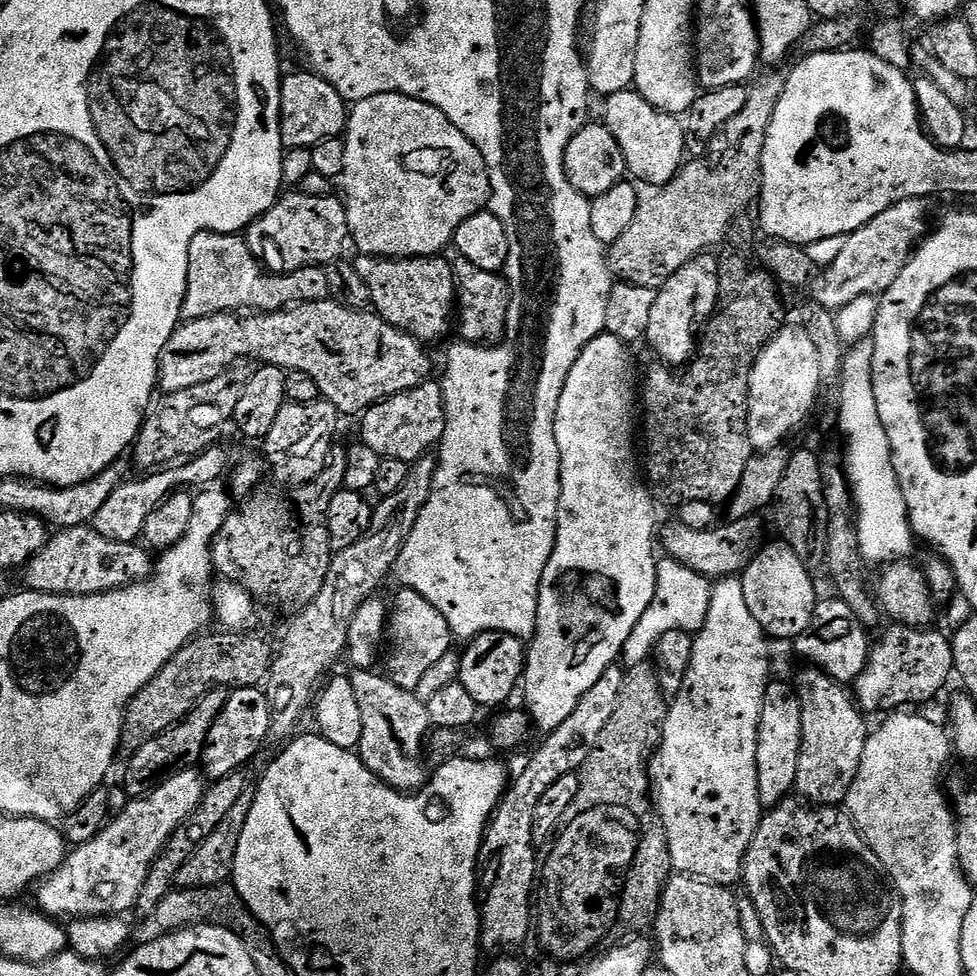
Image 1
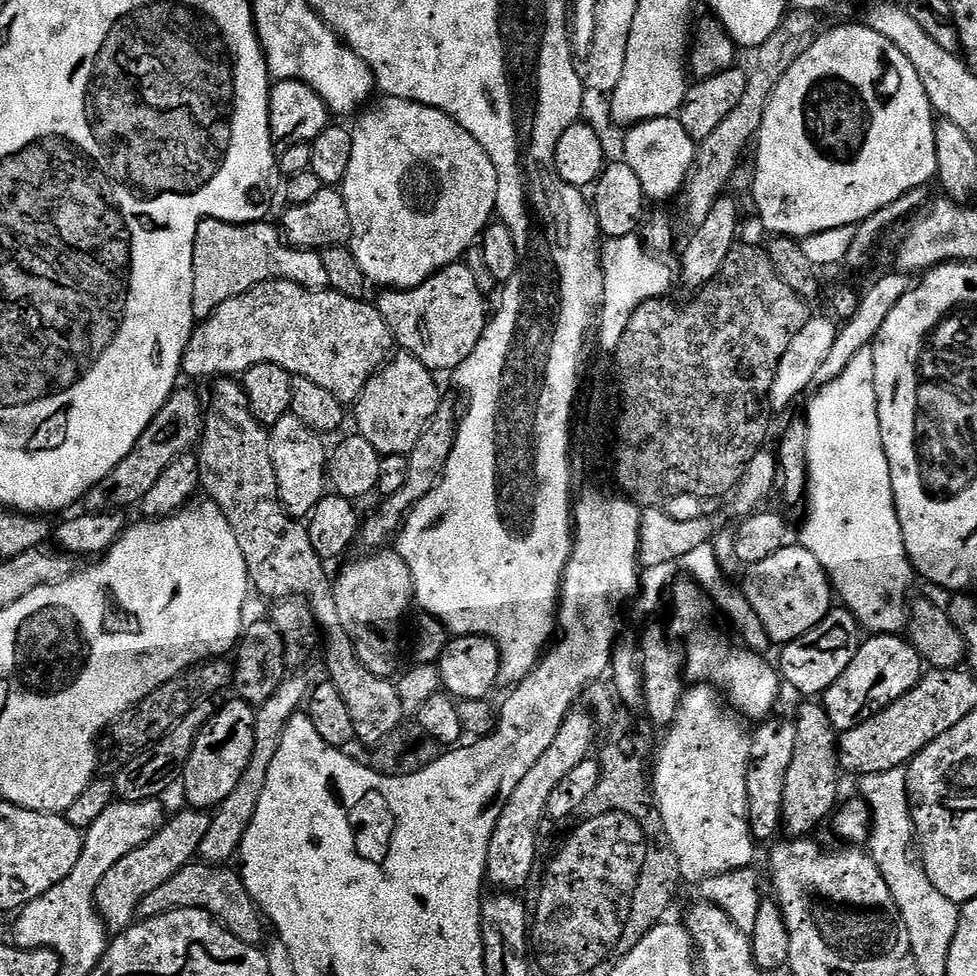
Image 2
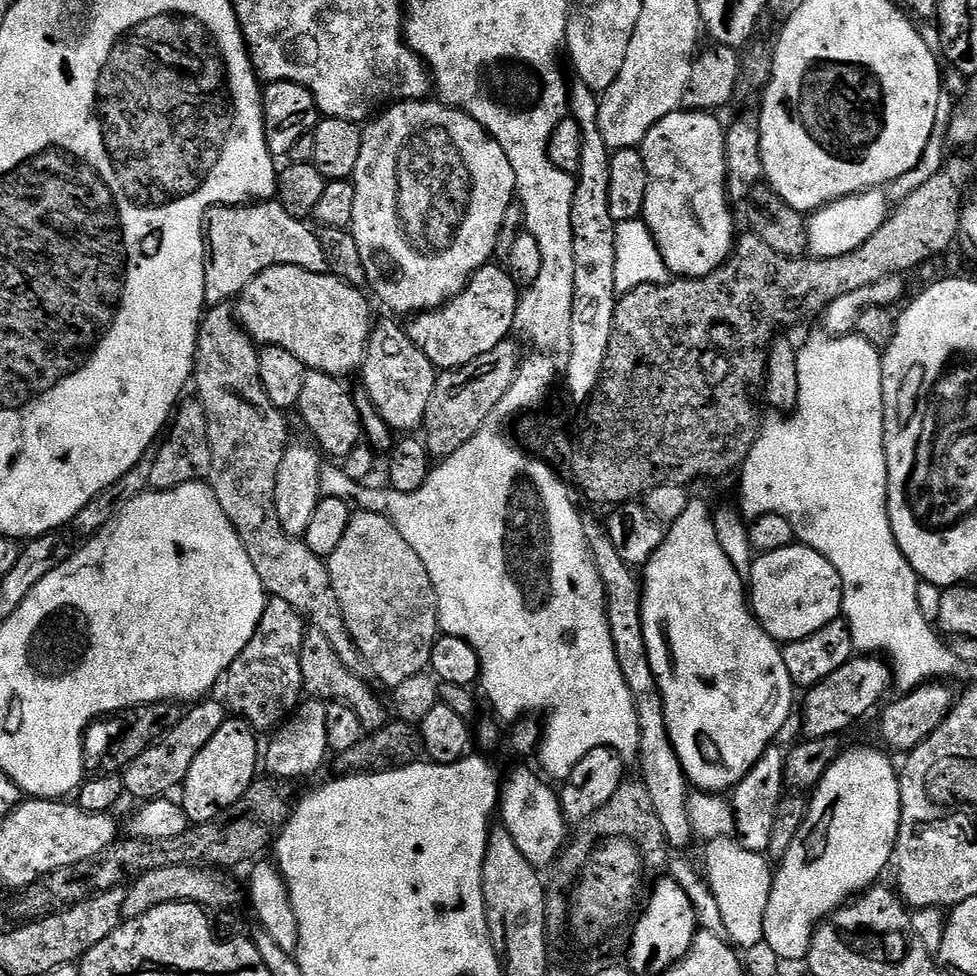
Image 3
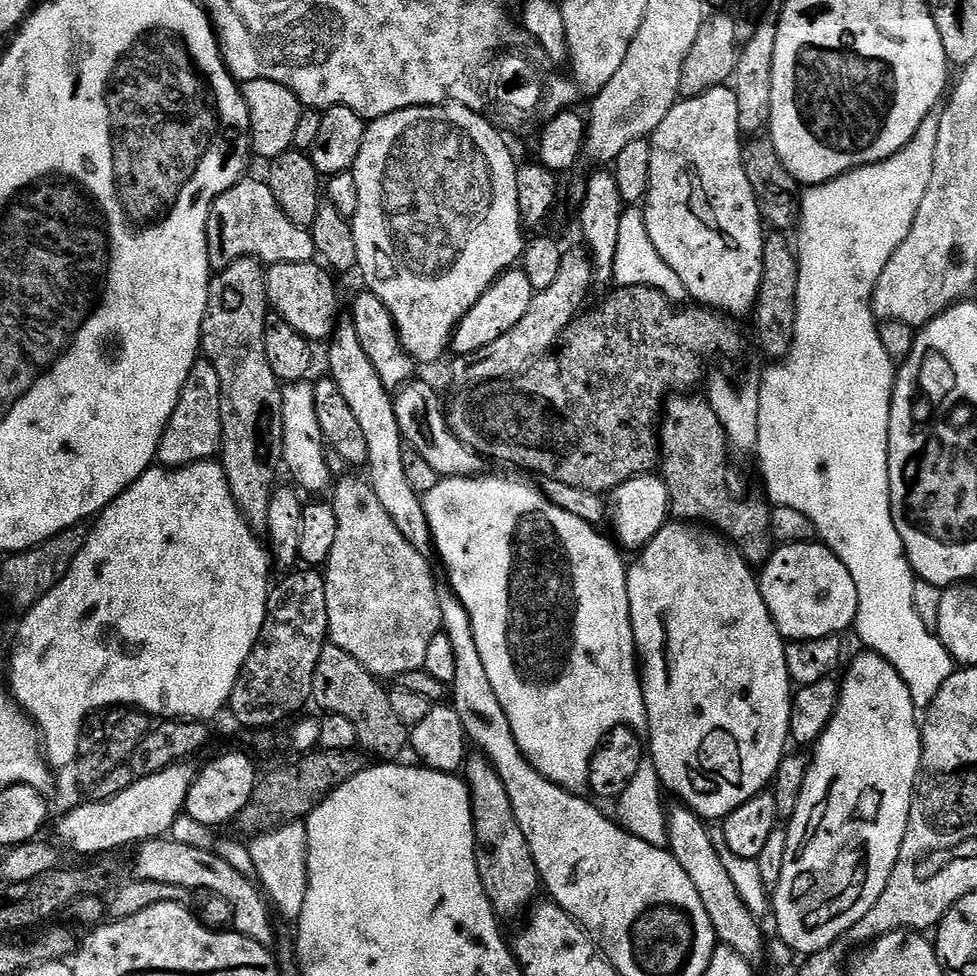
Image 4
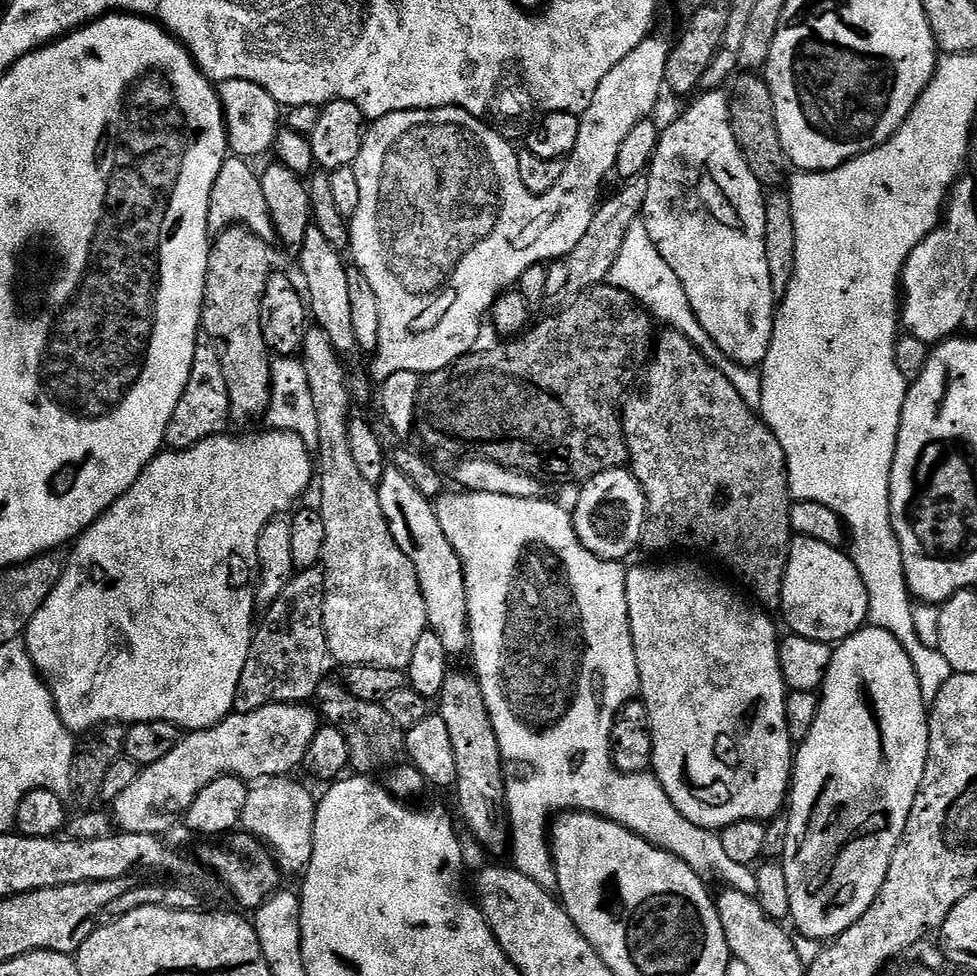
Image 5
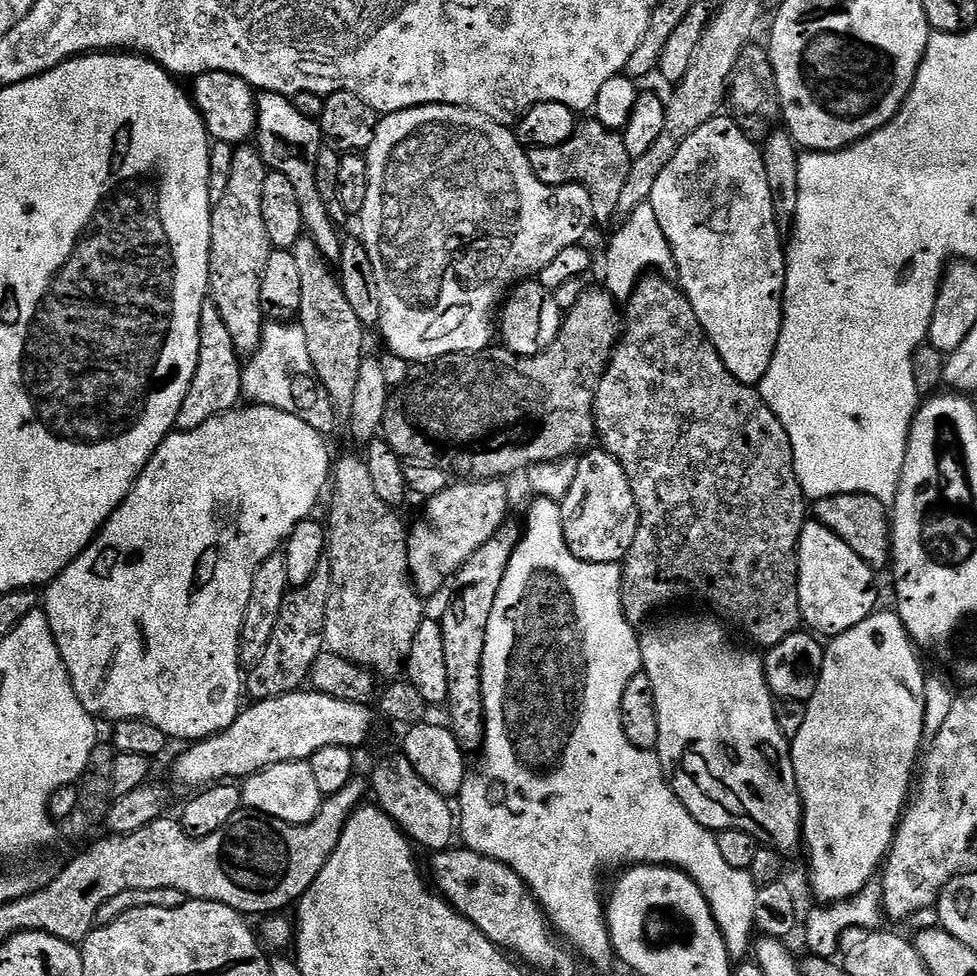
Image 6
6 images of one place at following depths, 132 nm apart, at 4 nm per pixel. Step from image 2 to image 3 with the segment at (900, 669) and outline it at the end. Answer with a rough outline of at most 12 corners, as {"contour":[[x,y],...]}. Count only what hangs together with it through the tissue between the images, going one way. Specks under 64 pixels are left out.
{"contour":[[876,656],[853,657],[807,689],[807,739],[841,735],[894,677]]}

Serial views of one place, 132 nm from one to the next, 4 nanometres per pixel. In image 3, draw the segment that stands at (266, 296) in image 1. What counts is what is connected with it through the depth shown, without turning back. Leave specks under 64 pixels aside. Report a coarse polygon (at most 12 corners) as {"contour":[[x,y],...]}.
{"contour":[[280,202],[206,217],[205,305],[270,266],[328,272],[319,235]]}

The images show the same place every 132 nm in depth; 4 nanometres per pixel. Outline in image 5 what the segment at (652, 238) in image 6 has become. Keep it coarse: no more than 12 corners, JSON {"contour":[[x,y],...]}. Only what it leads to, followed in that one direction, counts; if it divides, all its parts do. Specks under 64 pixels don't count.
{"contour":[[643,219],[608,280],[657,321],[705,347],[698,322]]}

